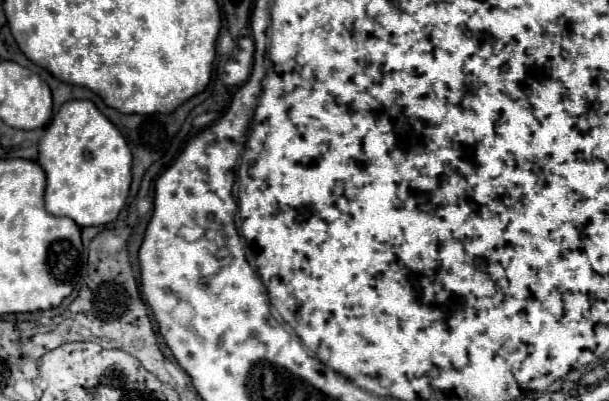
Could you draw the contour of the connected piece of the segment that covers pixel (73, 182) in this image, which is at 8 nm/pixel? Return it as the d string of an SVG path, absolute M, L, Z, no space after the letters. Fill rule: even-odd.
M69 100L69 102L65 102L65 104L59 108L59 112L53 116L51 124L45 128L45 134L43 134L41 142L39 142L39 160L37 160L37 162L41 164L41 168L43 168L45 174L47 174L45 208L47 208L49 214L53 214L53 216L67 216L67 218L75 220L77 226L101 226L101 224L113 222L113 220L119 216L121 208L125 206L125 200L127 200L127 194L129 194L129 186L131 186L131 150L129 150L125 138L121 136L121 132L97 110L97 106L95 106L91 100Z

